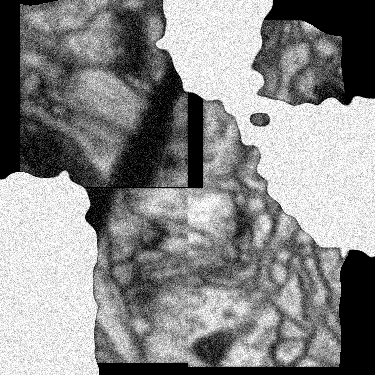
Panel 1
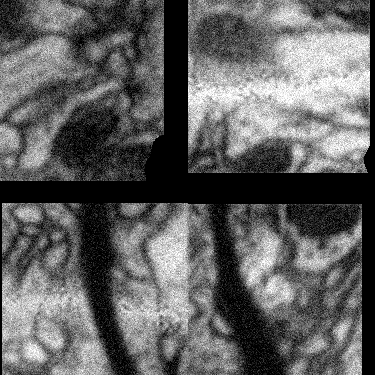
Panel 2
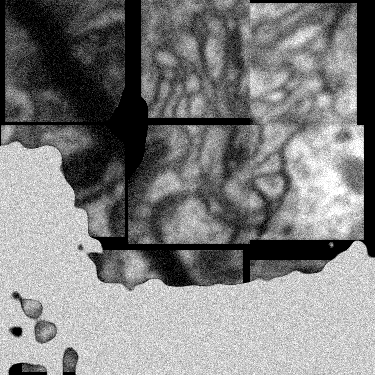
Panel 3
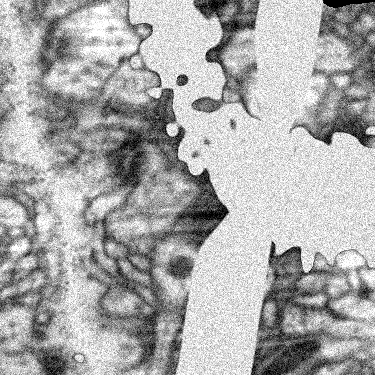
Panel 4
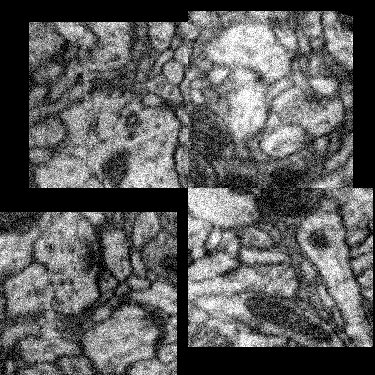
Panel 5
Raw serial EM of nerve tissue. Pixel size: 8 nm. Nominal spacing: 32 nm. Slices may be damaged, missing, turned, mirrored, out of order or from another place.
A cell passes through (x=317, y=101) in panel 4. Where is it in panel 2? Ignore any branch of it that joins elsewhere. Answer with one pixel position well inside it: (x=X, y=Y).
(x=42, y=137)

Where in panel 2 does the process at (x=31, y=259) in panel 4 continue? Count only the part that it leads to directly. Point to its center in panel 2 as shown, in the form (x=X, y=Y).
(x=55, y=257)

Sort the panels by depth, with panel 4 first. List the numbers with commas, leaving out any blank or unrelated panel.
4, 5, 3, 1, 2

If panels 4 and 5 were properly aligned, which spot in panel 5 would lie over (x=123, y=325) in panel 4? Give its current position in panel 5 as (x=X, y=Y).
(x=52, y=155)

